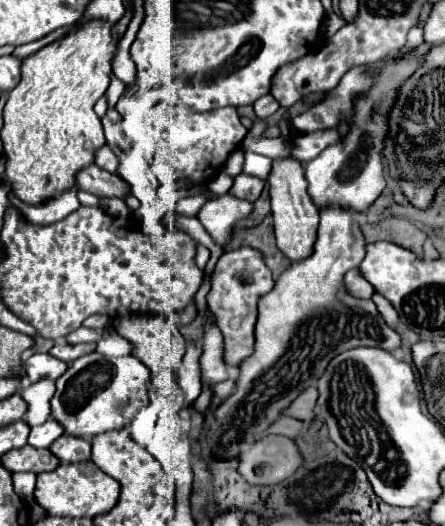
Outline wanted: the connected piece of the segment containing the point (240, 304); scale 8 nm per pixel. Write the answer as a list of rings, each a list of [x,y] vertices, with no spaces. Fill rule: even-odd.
[[[251,247],[227,251],[217,261],[213,279],[211,279],[211,291],[207,295],[207,305],[223,333],[223,361],[229,367],[239,367],[247,357],[253,355],[257,301],[265,293],[269,293],[273,285],[275,285],[275,279],[269,267],[263,263],[261,253]]]

